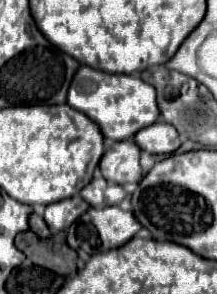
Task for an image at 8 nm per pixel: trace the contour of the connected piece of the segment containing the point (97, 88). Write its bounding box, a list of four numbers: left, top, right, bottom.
[68,66,160,140]

